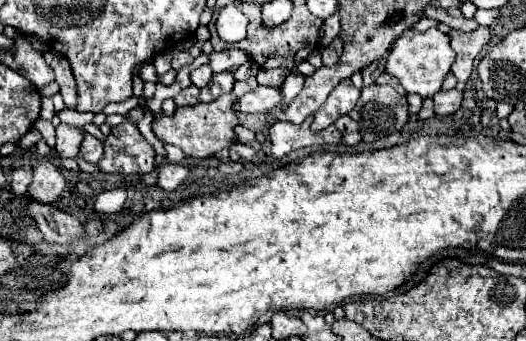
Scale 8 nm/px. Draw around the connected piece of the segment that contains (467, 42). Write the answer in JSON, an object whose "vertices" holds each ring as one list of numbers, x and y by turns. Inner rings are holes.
{"vertices":[[481,26,473,34,461,34,459,30,451,32,451,48,457,54,457,60,453,62,451,72,455,74,455,78,459,82,467,82,469,80,473,64,479,58,481,50,489,44,489,38,491,38,491,34,489,34,487,26]]}

